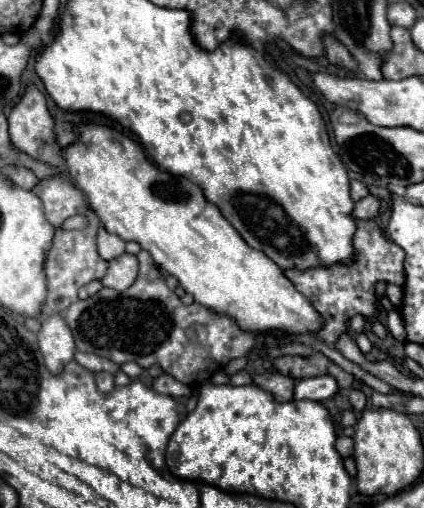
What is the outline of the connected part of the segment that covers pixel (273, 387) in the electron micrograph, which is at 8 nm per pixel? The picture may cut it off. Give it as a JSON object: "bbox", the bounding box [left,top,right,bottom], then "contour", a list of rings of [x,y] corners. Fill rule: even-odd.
{"bbox":[253,373,295,403],"contour":[[[263,373],[263,375],[253,375],[253,383],[257,387],[261,387],[263,391],[269,391],[273,395],[275,401],[279,403],[285,403],[285,401],[291,401],[293,399],[293,387],[295,387],[295,381],[281,375],[281,373]]]}

